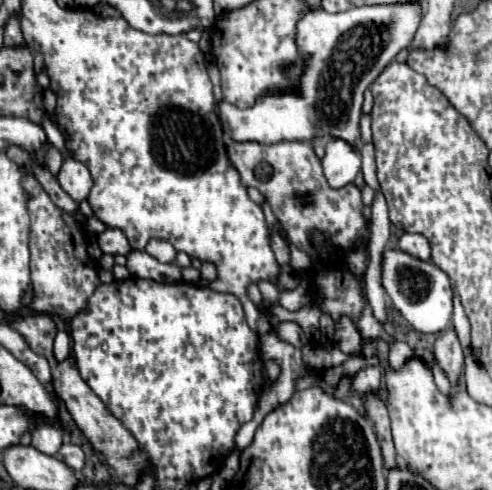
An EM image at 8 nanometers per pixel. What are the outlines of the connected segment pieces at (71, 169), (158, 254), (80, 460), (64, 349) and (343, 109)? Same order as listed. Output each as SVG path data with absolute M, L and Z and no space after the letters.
M64 158L56 180L62 186L62 190L76 202L84 200L92 188L92 176L88 168L74 158Z
M152 238L148 244L146 244L146 250L148 254L152 254L156 260L160 262L174 262L176 258L176 250L170 242L166 240L158 240L158 238Z
M70 442L62 444L62 448L56 452L54 458L60 460L60 462L64 462L68 468L72 468L76 472L82 470L82 466L84 466L84 452L78 446L70 444Z
M60 320L62 326L60 326L60 334L56 336L56 346L54 346L54 356L56 360L64 360L70 352L70 336L68 336L68 328L66 328L66 322Z
M390 4L390 6L360 6L360 8L350 8L346 12L340 12L340 14L328 14L324 12L322 8L318 10L308 10L302 14L300 22L296 24L296 46L298 46L298 54L304 62L304 74L300 76L300 86L292 88L292 90L266 90L264 94L260 94L260 98L256 98L256 104L250 106L250 108L236 108L232 104L226 104L226 102L220 102L218 98L218 106L220 106L220 120L222 120L222 126L226 128L228 136L236 142L260 142L260 144L276 144L276 142L284 142L284 140L310 140L310 136L336 136L336 138L342 138L344 142L348 142L354 150L358 150L358 144L360 144L360 116L362 116L362 100L364 100L364 90L376 80L376 76L384 70L384 66L394 60L394 56L402 50L402 48L408 48L412 38L414 38L414 32L420 24L420 18L422 18L422 6L420 4Z

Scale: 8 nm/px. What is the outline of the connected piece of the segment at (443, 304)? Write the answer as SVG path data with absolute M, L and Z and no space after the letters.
M386 248L382 254L382 282L390 296L394 310L416 330L424 334L434 334L450 324L452 316L452 286L436 264L412 258L400 248Z

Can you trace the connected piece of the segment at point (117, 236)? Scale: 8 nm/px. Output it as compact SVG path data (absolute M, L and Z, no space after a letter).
M106 228L102 234L98 234L98 246L102 252L108 252L108 254L126 256L130 252L130 244L128 244L124 232L118 228Z

